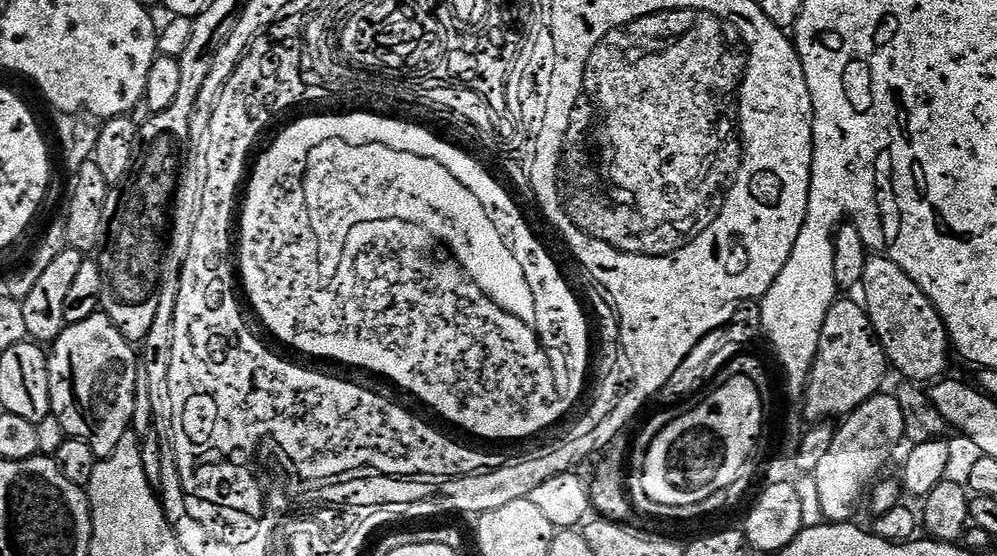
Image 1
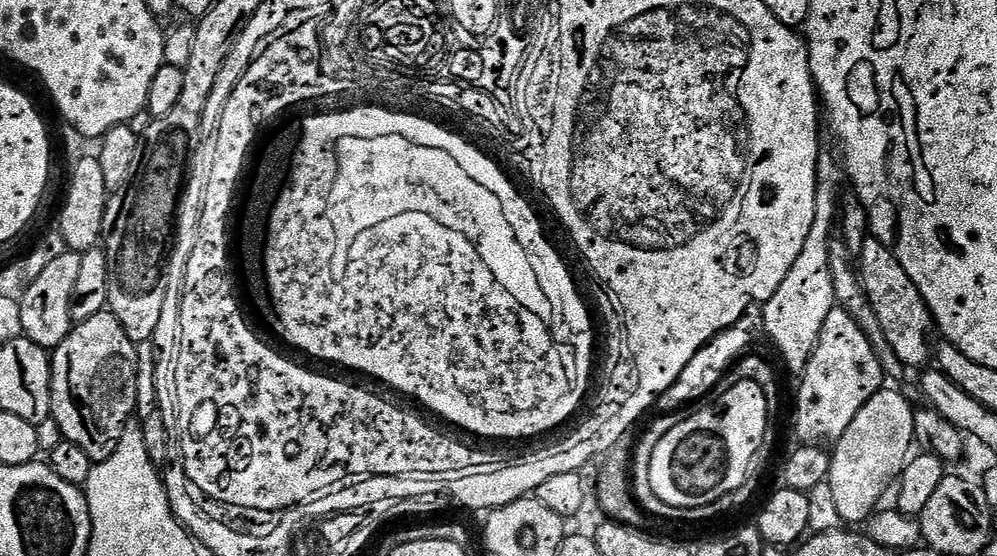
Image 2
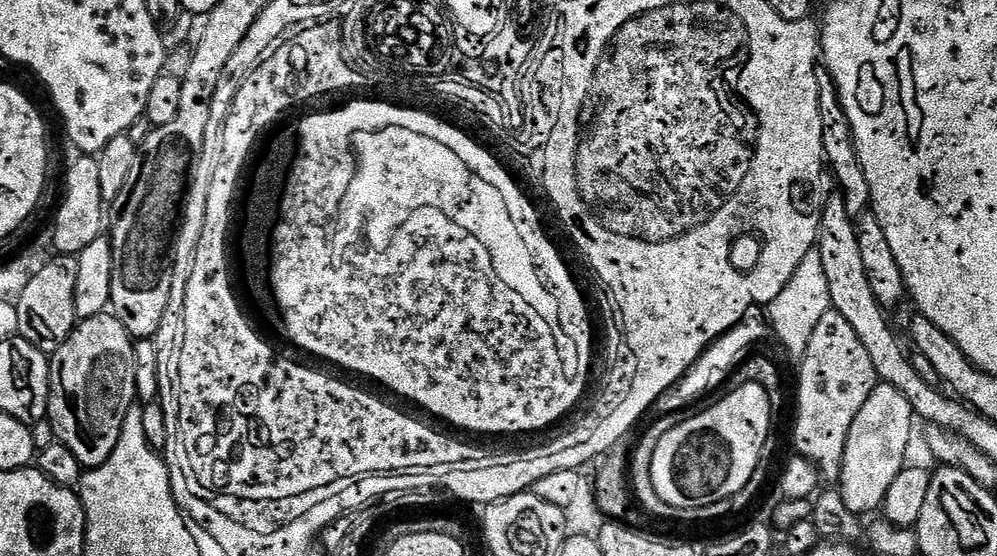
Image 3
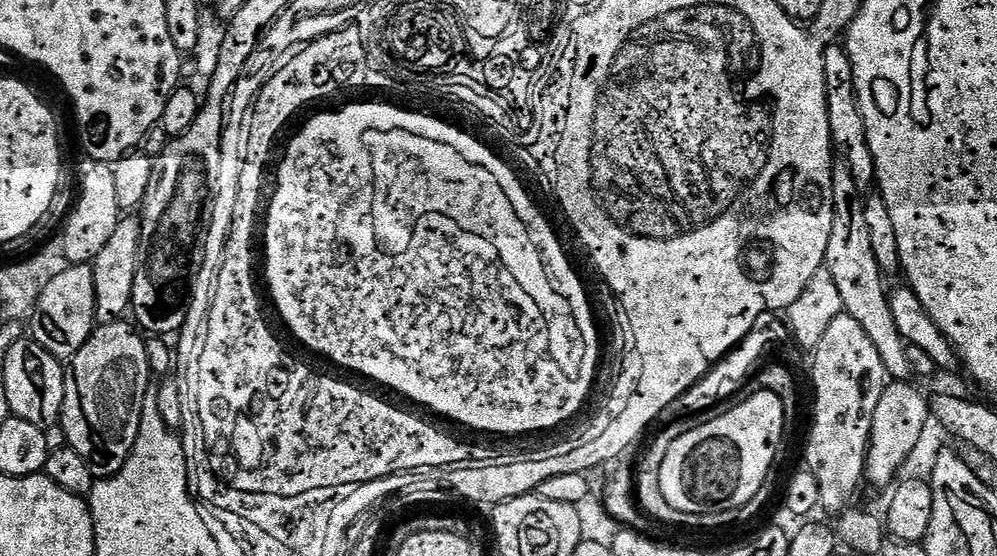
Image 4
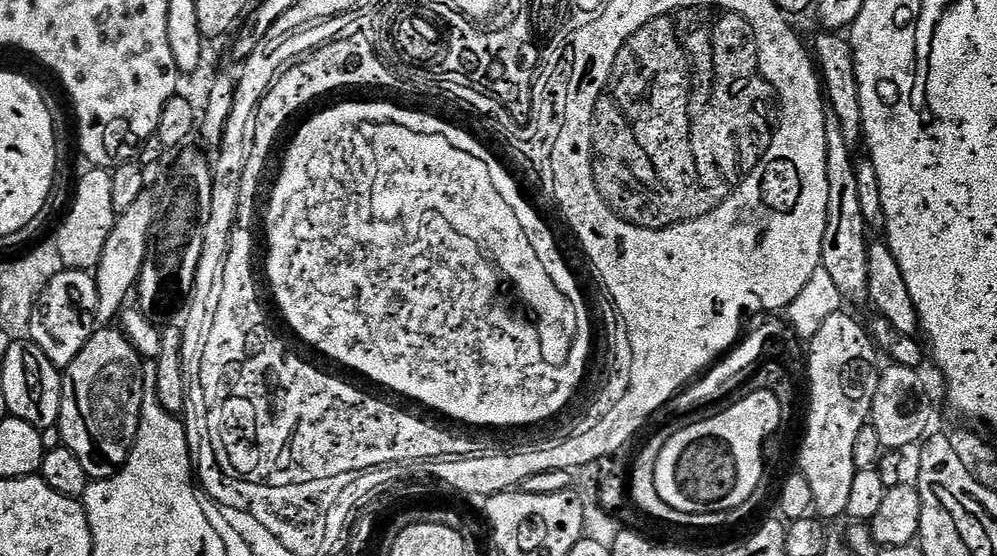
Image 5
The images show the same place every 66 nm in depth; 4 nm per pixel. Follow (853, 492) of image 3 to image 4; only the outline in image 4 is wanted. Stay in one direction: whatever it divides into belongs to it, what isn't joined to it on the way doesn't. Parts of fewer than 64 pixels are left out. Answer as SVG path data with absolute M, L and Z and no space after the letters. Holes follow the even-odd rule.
M909 381L887 383L869 419L864 474L867 481L876 486L889 487L895 481L896 472L901 471L930 415L927 397L924 398L911 384Z

